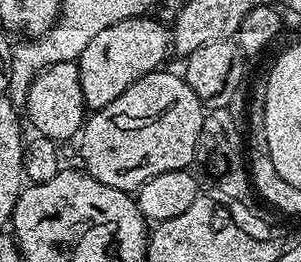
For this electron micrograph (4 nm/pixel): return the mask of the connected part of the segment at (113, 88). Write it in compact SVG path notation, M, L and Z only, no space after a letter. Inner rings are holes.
M137 17L118 21L118 25L110 25L110 29L102 29L86 49L82 49L78 60L82 97L89 112L102 109L114 101L114 97L122 97L134 81L146 77L152 71L165 66L164 58L170 55L170 35L156 19Z

